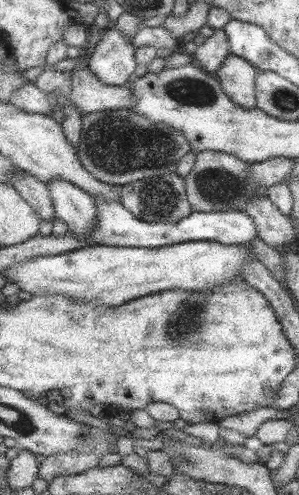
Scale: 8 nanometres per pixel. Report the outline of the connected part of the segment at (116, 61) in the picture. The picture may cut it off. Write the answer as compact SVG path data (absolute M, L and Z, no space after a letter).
M109 29L97 44L87 67L105 85L124 86L133 81L138 61L135 61L136 47L132 41L120 29Z

